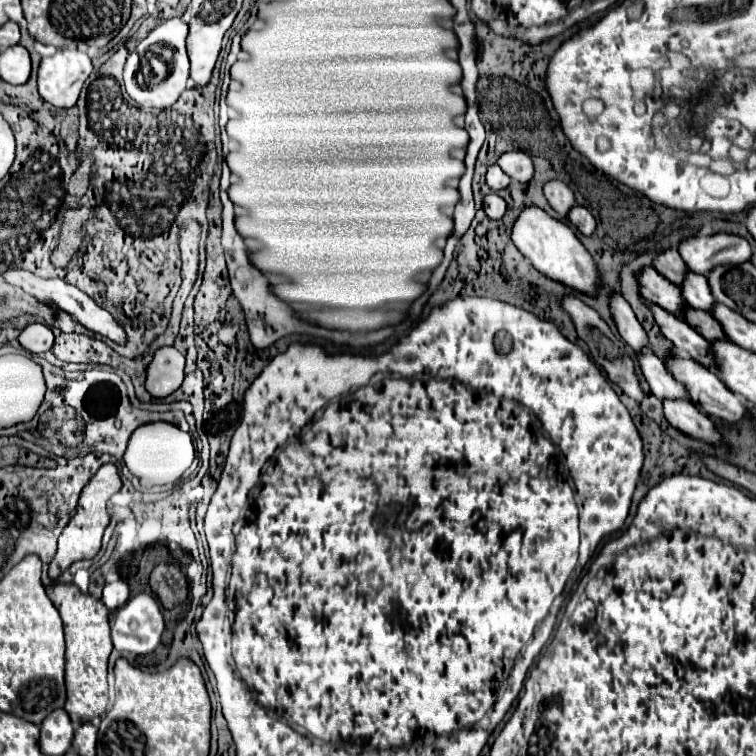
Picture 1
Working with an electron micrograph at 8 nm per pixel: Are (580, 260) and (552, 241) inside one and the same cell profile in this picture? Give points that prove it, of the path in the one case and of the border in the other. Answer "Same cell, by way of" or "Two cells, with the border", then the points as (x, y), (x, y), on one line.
Same cell, by way of (571, 253)

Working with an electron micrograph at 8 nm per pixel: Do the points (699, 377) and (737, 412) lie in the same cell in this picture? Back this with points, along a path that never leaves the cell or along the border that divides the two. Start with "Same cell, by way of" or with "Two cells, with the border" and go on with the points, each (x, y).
Same cell, by way of (720, 395)

